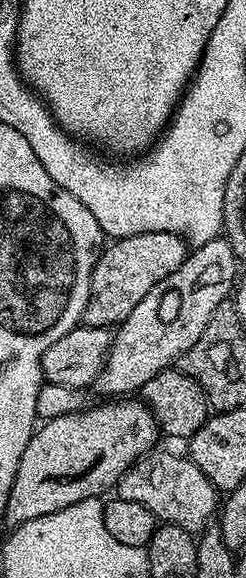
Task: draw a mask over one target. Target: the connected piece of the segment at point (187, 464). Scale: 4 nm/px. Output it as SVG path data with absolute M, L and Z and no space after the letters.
M159 453L144 454L124 472L117 487L118 497L149 508L160 523L192 532L202 531L216 517L221 502L215 485L207 479L205 472L201 472L201 468L197 468L197 464L191 462L190 457Z

